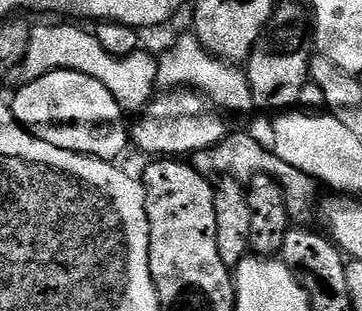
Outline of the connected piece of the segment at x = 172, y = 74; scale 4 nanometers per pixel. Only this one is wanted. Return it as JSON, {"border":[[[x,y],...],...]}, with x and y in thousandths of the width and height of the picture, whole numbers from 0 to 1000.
{"border":[[[522,103],[456,177],[442,177],[434,206],[434,273],[445,283],[519,283],[564,309],[610,360],[635,354],[644,367],[677,367],[702,350],[693,283],[674,222],[616,199],[591,174],[575,174],[555,132]]]}

